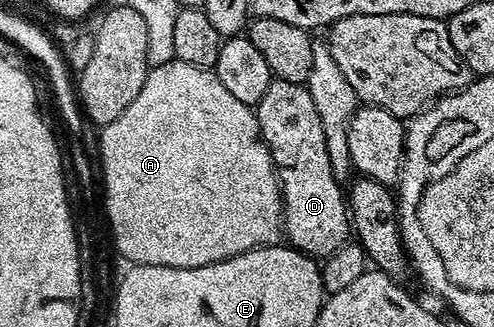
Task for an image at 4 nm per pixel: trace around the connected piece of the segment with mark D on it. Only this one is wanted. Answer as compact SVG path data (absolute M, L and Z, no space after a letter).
M274 78L270 82L267 93L260 103L256 104L255 111L261 125L261 138L273 157L274 164L279 165L279 182L281 198L283 200L283 231L294 235L306 252L326 251L332 253L346 242L349 231L349 215L351 207L347 202L346 192L341 191L337 184L337 175L333 172L333 159L329 156L329 139L325 136L325 127L321 124L322 114L317 110L317 100L314 92L305 88L306 84L292 79Z

